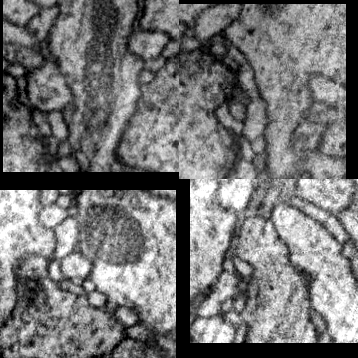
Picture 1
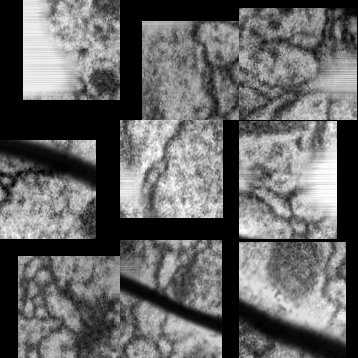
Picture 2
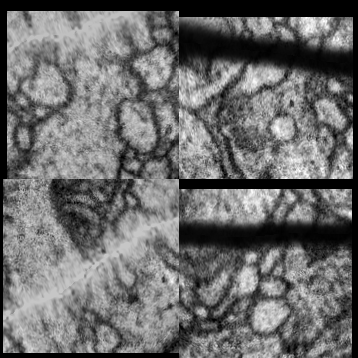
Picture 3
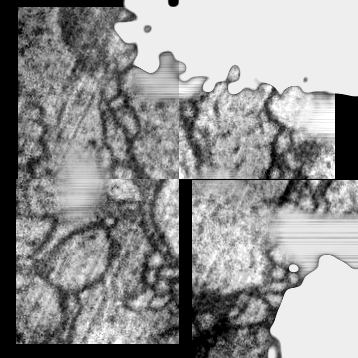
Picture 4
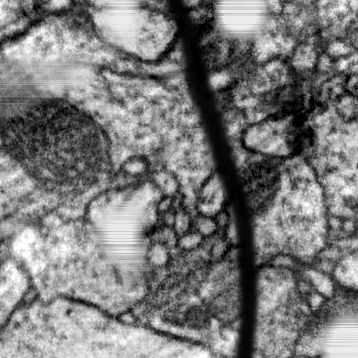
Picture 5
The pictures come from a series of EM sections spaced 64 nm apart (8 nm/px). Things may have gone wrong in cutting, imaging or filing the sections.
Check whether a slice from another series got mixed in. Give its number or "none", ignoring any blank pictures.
5

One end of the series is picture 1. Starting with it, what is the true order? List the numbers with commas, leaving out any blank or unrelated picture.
1, 2, 4, 3

